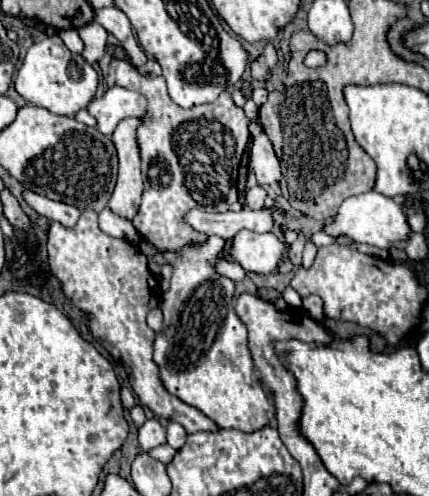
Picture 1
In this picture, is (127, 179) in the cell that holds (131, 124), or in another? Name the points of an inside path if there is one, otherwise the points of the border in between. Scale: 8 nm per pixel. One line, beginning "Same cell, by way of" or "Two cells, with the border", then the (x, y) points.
Same cell, by way of (124, 152)

